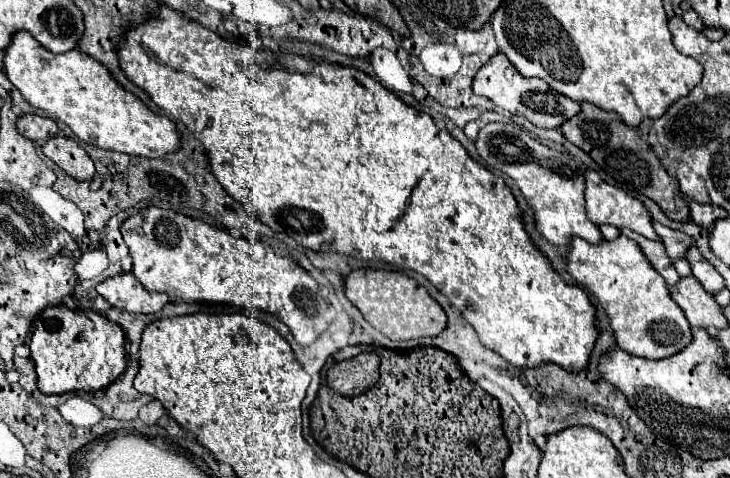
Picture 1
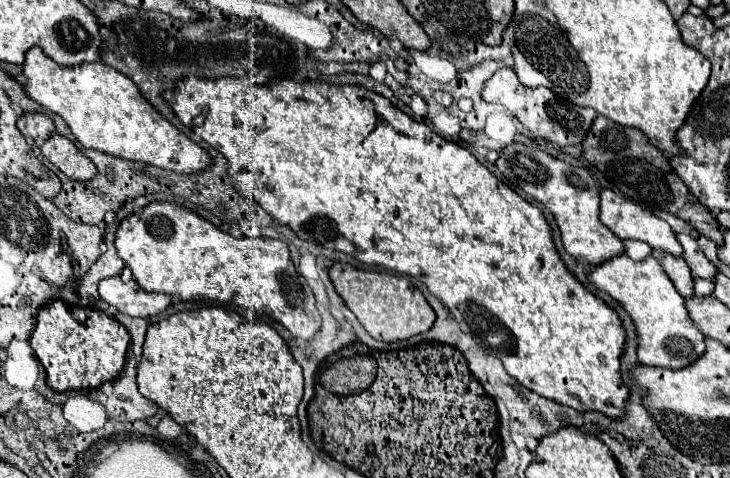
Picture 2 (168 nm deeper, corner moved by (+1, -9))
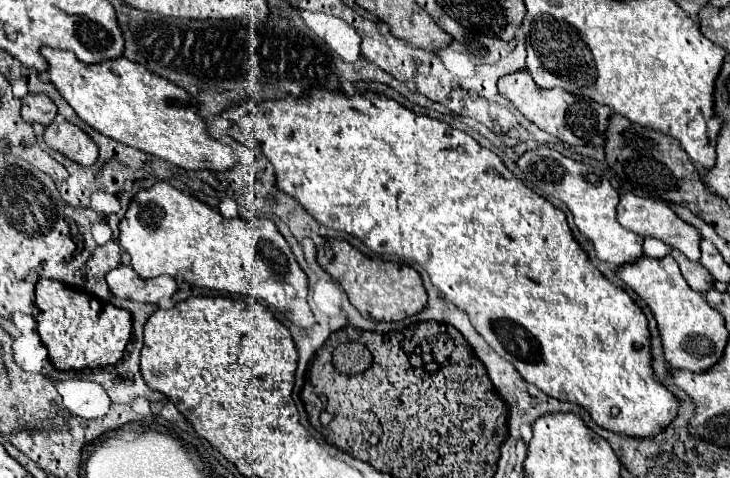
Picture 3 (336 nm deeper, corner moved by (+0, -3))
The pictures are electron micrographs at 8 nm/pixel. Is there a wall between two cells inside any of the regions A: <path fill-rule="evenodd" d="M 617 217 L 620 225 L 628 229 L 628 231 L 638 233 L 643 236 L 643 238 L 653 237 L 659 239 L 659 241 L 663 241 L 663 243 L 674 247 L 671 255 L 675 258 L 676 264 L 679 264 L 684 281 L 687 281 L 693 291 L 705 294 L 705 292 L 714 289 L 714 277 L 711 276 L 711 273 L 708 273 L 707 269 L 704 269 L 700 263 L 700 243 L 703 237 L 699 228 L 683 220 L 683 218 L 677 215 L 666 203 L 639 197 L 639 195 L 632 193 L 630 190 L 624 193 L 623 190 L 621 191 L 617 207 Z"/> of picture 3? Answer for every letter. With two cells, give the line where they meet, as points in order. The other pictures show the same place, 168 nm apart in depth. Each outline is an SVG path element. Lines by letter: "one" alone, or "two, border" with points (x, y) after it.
A: two, border (673, 248), (676, 248), (688, 259), (699, 261)

